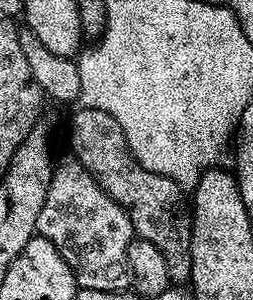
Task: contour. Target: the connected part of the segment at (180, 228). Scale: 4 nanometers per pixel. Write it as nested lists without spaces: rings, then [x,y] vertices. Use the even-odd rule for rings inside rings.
[[[78,108],[78,113],[69,121],[69,145],[73,148],[72,156],[93,178],[115,199],[117,208],[122,209],[131,219],[133,232],[137,237],[147,239],[147,243],[155,243],[159,251],[163,251],[163,259],[167,259],[167,271],[169,280],[173,283],[185,283],[191,275],[191,231],[193,230],[193,214],[187,193],[182,186],[175,184],[171,179],[159,175],[155,171],[147,171],[135,159],[135,155],[129,150],[127,139],[123,135],[123,127],[107,115],[107,111],[98,109]]]

